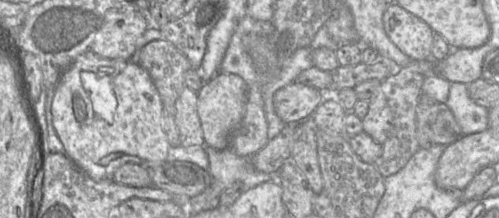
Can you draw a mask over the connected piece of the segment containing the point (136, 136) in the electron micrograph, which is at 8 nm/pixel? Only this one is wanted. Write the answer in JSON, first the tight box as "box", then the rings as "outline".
{"box":[51,52,170,180],"outline":[[[85,52],[79,55],[75,61],[62,74],[55,88],[51,111],[54,129],[62,142],[65,154],[70,160],[94,180],[112,179],[114,172],[124,163],[132,162],[139,165],[154,165],[166,160],[170,144],[163,129],[162,122],[163,102],[152,79],[148,73],[131,60],[108,59],[96,55],[93,52]]]}

